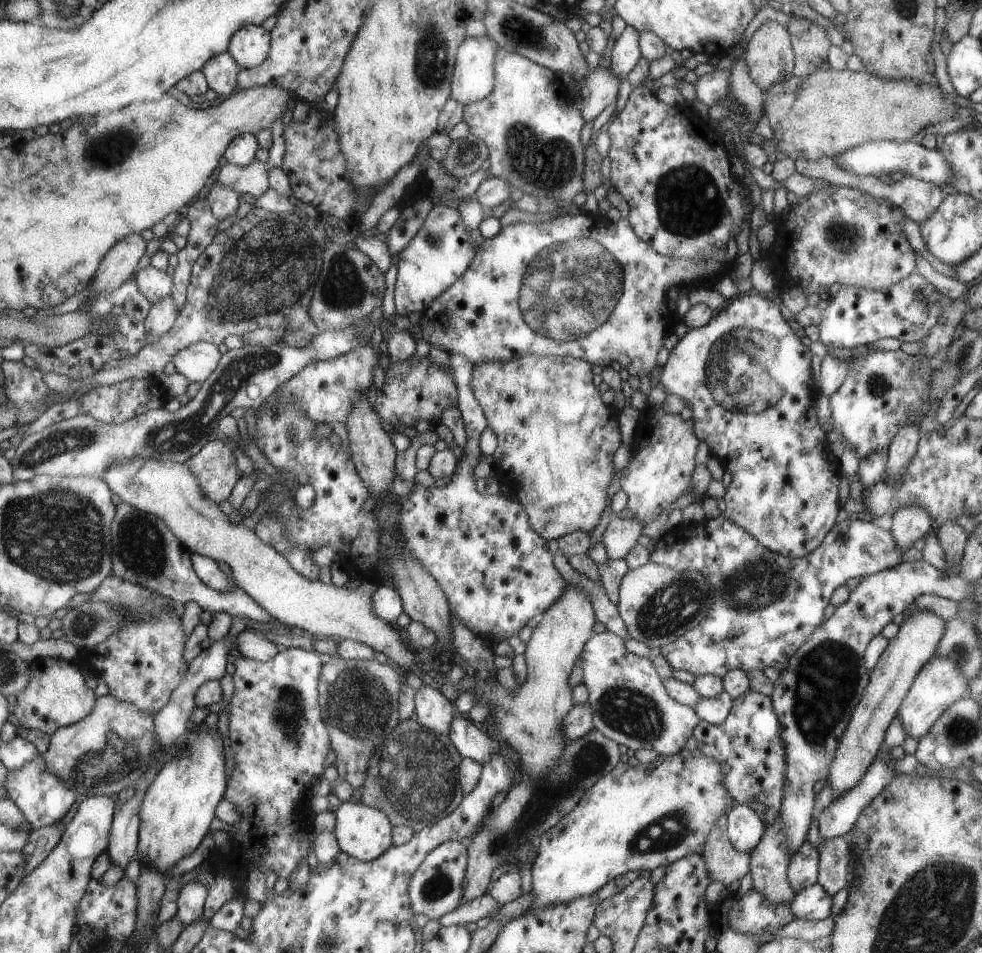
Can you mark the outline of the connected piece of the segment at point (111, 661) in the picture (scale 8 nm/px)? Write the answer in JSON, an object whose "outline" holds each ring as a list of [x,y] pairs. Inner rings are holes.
{"outline":[[[111,573],[91,594],[89,602],[120,607],[125,616],[120,629],[96,647],[80,649],[79,661],[97,679],[109,686],[109,694],[130,702],[140,711],[156,712],[166,705],[170,694],[182,682],[189,662],[183,660],[185,633],[181,627],[181,609],[175,600],[149,590],[139,583],[124,581]]]}

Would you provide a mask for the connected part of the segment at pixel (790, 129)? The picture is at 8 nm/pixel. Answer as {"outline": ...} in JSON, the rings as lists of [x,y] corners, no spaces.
{"outline":[[[830,68],[806,77],[789,76],[768,86],[762,92],[762,108],[772,130],[772,142],[785,157],[832,158],[864,142],[909,140],[925,126],[952,118],[959,109],[953,99],[956,95],[944,97],[936,82],[882,79],[863,70]]]}

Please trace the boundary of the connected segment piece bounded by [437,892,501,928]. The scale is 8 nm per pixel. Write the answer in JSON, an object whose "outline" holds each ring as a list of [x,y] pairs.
{"outline":[[[488,892],[480,894],[467,902],[461,902],[451,912],[445,913],[437,918],[441,927],[446,927],[453,924],[463,924],[469,920],[479,919],[481,916],[490,913],[494,916],[501,905],[496,900],[491,898]]]}

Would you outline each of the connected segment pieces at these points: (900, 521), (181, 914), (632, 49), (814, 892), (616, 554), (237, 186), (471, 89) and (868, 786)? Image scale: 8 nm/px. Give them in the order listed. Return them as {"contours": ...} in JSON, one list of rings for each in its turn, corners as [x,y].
{"contours":[[[[909,505],[892,514],[890,533],[894,537],[895,546],[905,551],[925,536],[932,526],[934,523],[925,510]]],[[[188,881],[178,892],[176,900],[176,919],[183,927],[188,927],[202,916],[206,897],[206,886],[197,881]]],[[[625,25],[621,34],[614,39],[611,56],[609,57],[609,68],[618,79],[623,80],[635,66],[640,56],[638,32],[631,25]]],[[[816,882],[814,885],[809,885],[806,889],[792,895],[789,904],[794,918],[818,921],[829,917],[831,896]]],[[[611,516],[602,534],[602,544],[608,559],[623,559],[637,543],[643,525],[635,519]]],[[[255,158],[242,167],[226,163],[220,168],[213,185],[226,186],[239,196],[251,194],[258,197],[269,188],[266,171],[266,166]]],[[[487,34],[467,37],[459,45],[450,97],[462,106],[485,98],[494,83],[494,56],[498,45]]],[[[875,757],[867,773],[853,789],[833,799],[831,804],[813,814],[817,820],[820,839],[847,837],[861,810],[881,789],[890,784],[896,774],[901,773],[894,773],[891,763]]]]}

